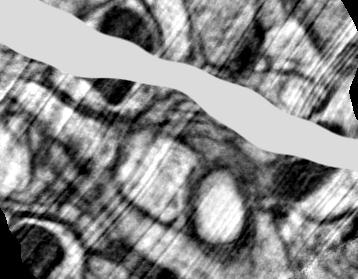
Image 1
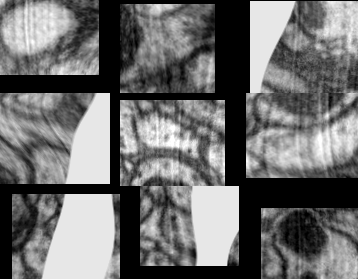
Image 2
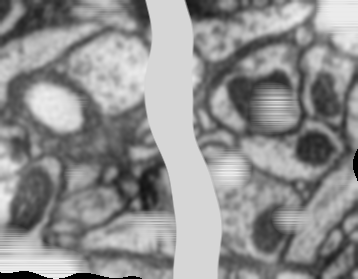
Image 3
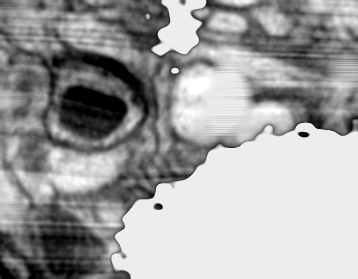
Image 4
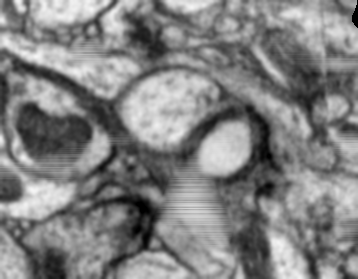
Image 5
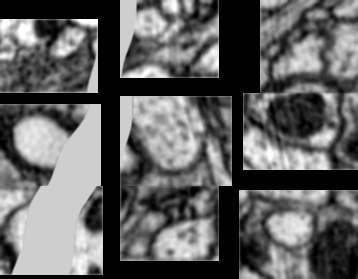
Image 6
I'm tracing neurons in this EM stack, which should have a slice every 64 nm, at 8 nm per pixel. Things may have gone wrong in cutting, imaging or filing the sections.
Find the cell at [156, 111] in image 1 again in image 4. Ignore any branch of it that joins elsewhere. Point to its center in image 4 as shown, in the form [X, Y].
[148, 126]

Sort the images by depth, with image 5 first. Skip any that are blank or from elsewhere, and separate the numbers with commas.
5, 3, 1, 4, 2, 6

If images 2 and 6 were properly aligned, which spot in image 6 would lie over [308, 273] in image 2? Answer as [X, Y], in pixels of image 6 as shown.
[94, 260]

